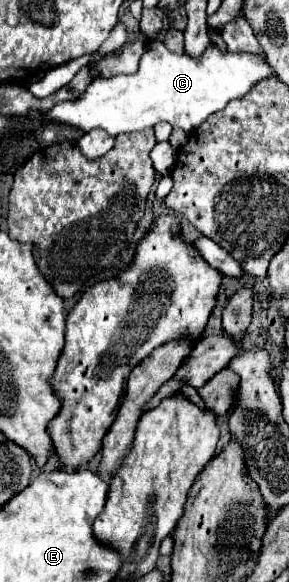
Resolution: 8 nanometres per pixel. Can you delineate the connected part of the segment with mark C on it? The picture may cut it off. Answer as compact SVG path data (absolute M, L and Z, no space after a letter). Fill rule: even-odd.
M153 40L147 46L135 74L97 78L79 98L59 102L51 110L41 112L39 122L65 124L81 130L83 134L99 128L111 138L153 128L157 122L169 122L173 128L181 128L191 134L207 120L207 116L225 108L229 100L241 98L241 94L249 92L253 84L269 76L273 76L269 64L253 54L231 54L221 52L217 46L209 46L203 56L191 58L189 54L179 56L169 52L163 42Z

